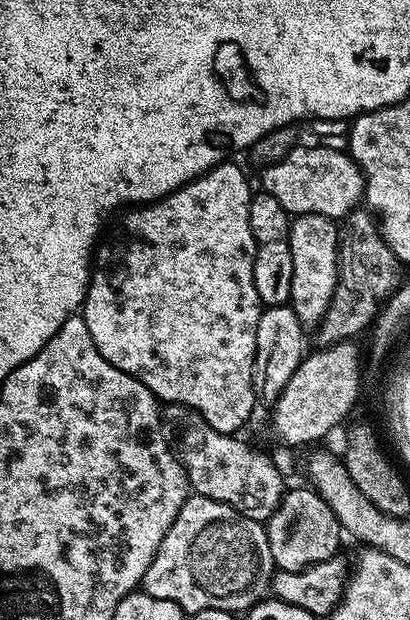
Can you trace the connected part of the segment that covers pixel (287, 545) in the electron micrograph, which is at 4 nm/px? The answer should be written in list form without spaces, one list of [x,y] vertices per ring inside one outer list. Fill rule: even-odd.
[[[312,486],[286,490],[281,504],[265,523],[265,532],[271,545],[271,557],[277,571],[302,571],[304,567],[327,561],[338,554],[343,540],[341,522],[331,513],[331,505]]]

